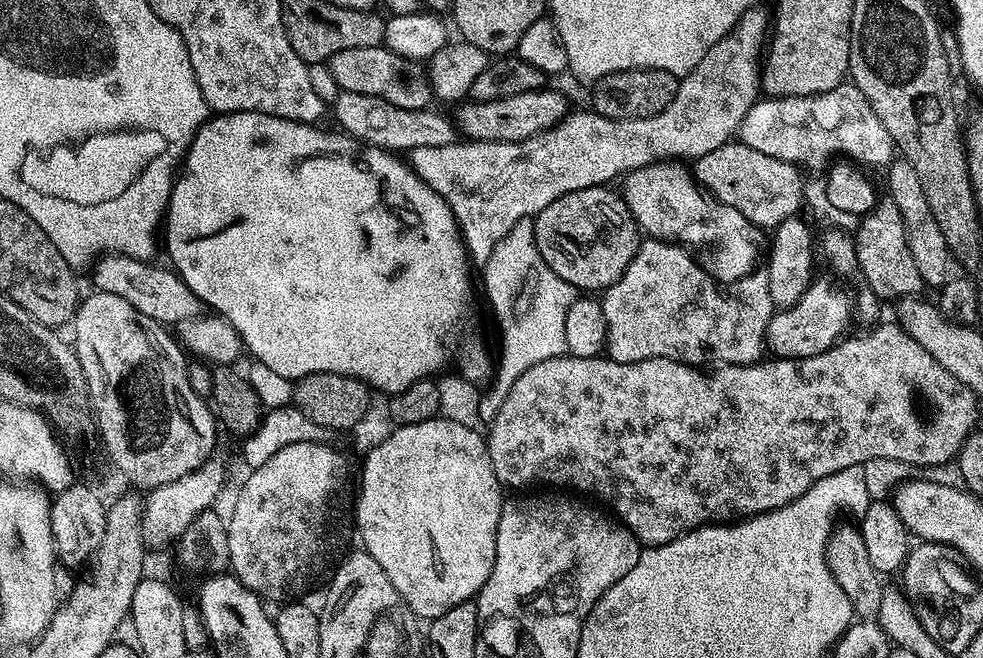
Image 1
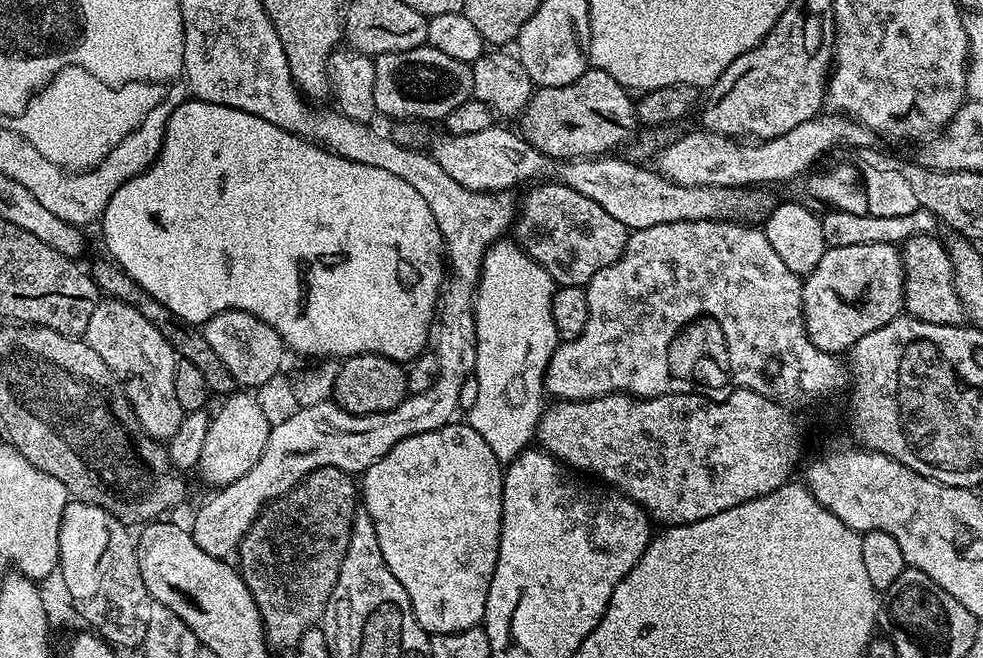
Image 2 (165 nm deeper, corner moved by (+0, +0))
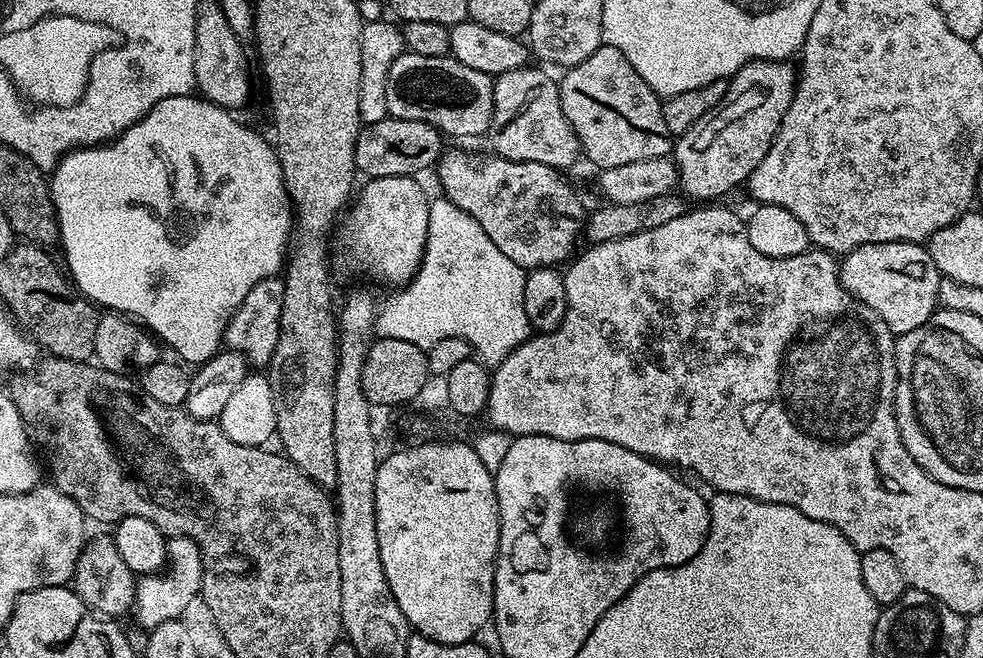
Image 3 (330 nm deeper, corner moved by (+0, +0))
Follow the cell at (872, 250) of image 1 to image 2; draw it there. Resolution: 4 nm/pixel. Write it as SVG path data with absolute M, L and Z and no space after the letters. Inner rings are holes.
M935 235L915 236L904 241L900 257L904 263L904 308L907 315L915 316L917 320L922 322L930 322L931 324L945 324L946 326L954 326L955 324L963 325L966 317L964 315L964 307L958 298L958 290L954 286L954 272L952 263L948 258L948 249L943 243L936 241Z

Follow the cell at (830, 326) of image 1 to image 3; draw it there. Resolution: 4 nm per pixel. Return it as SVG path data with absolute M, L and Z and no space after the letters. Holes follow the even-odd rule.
M899 240L898 242L858 246L852 252L843 253L838 267L840 281L845 292L850 293L853 298L868 306L870 310L877 312L894 334L918 330L924 324L929 323L933 312L937 311L942 277L923 243Z

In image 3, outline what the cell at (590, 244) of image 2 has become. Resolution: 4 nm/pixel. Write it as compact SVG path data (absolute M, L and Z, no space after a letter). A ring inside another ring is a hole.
M452 150L440 157L439 168L443 199L454 202L458 210L470 214L510 262L531 270L560 266L573 259L576 243L582 240L586 207L564 181L565 173L561 169L542 166L542 162L499 158L475 168L466 153Z

